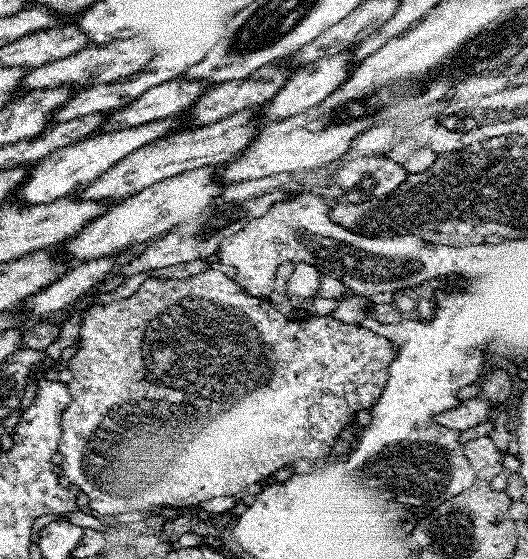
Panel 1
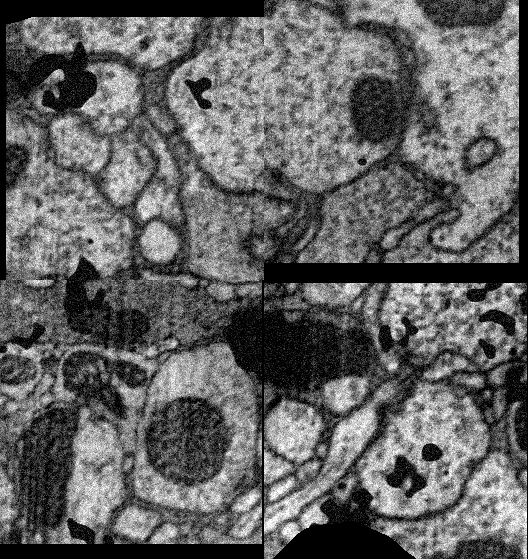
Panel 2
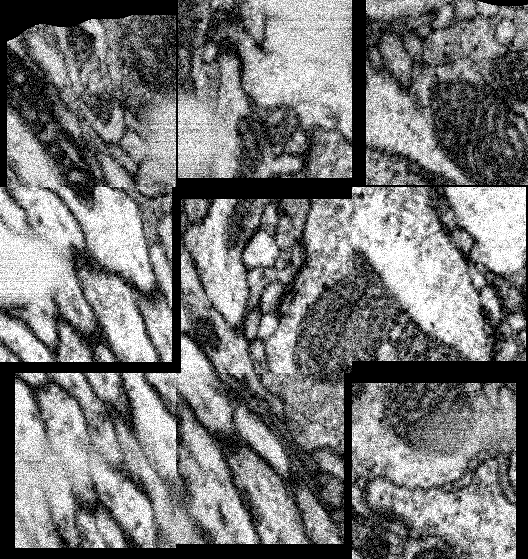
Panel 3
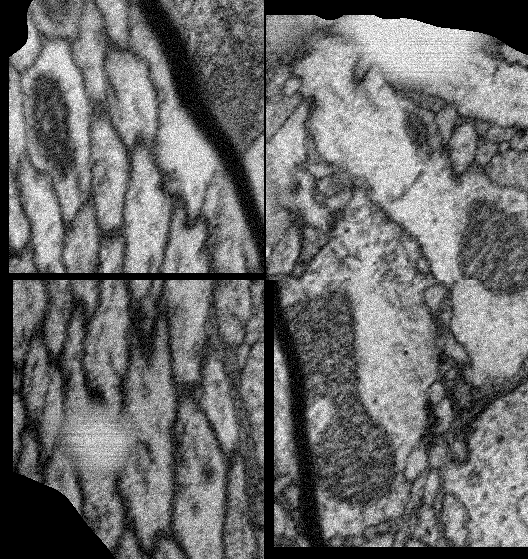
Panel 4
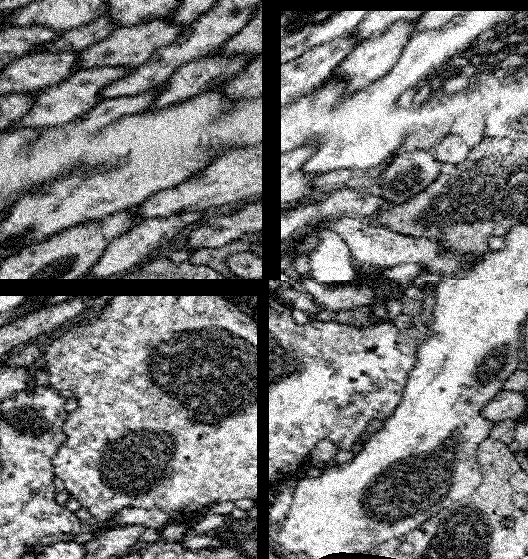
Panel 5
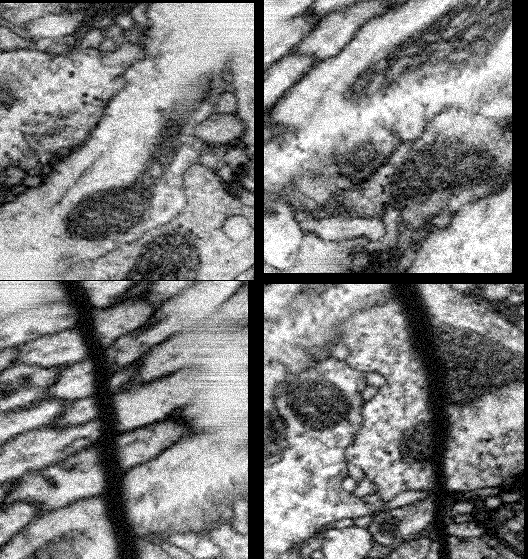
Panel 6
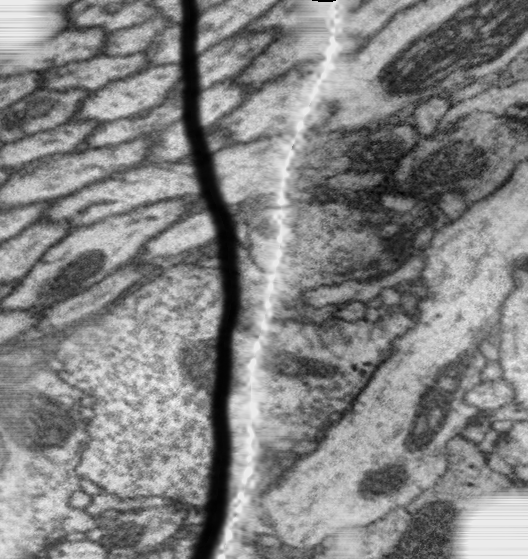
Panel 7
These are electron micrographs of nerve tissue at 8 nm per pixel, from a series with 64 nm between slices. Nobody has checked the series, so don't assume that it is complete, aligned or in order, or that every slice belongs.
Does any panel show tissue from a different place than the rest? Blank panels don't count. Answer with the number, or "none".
2

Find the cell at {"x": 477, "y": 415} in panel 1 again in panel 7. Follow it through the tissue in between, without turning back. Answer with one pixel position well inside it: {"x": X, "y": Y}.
{"x": 488, "y": 397}

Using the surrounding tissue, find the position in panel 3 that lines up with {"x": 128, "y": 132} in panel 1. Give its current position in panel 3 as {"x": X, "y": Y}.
{"x": 140, "y": 414}

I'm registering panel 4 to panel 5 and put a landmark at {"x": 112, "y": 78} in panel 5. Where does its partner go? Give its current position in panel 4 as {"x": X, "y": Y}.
{"x": 44, "y": 324}

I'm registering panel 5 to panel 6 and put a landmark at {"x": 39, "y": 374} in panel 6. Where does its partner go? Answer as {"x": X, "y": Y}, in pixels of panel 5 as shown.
{"x": 31, "y": 94}

